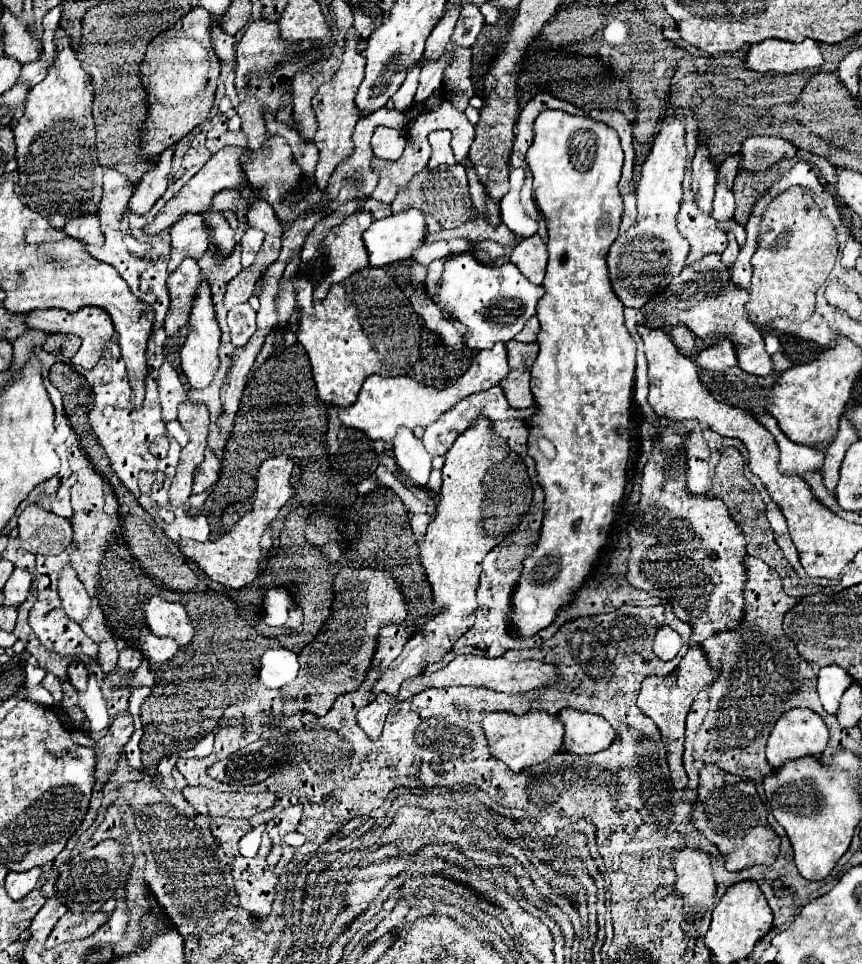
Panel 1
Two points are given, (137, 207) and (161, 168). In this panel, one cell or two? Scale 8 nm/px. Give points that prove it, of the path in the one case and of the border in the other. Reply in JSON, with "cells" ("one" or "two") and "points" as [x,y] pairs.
{"cells":"one","points":[[149,197]]}

